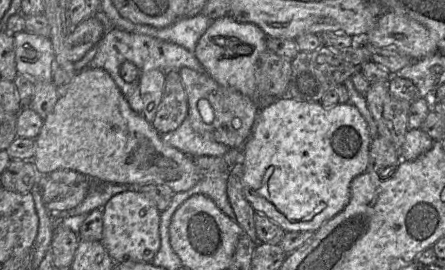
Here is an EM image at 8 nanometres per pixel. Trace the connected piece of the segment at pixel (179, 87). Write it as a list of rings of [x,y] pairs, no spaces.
[[[178,71],[166,72],[163,97],[152,126],[159,134],[174,131],[183,123],[187,113],[187,95]]]

